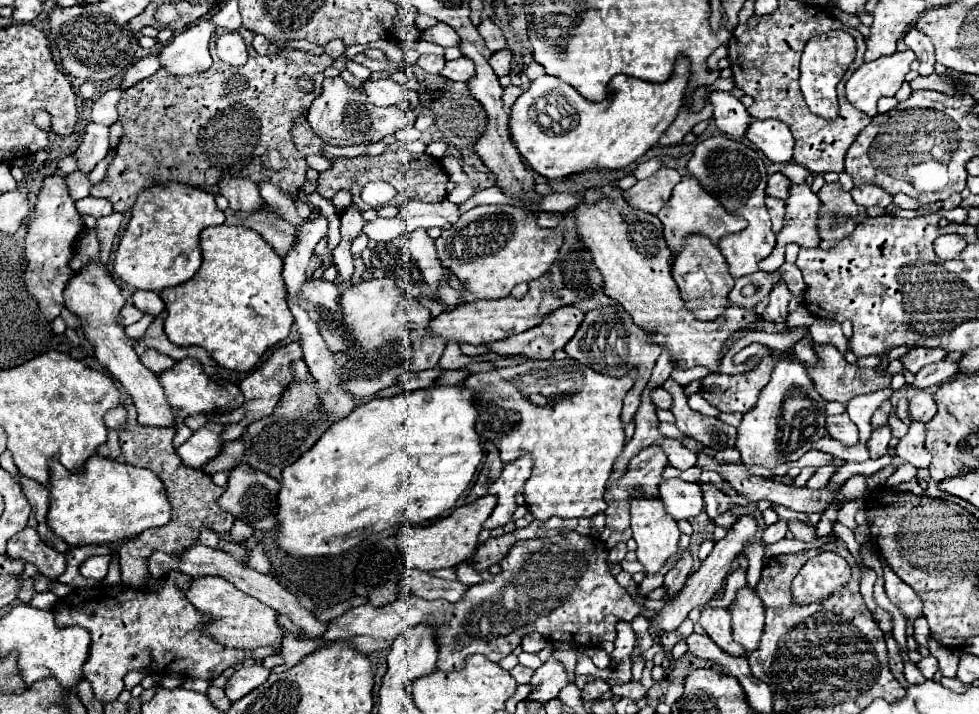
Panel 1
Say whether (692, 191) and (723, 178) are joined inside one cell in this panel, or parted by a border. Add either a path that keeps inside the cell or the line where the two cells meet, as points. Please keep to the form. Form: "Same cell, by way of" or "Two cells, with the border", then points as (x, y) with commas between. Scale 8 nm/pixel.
Two cells, with the border (689, 177), (694, 177), (706, 192), (709, 192), (715, 199), (718, 199), (721, 207), (724, 207), (730, 214), (737, 216)

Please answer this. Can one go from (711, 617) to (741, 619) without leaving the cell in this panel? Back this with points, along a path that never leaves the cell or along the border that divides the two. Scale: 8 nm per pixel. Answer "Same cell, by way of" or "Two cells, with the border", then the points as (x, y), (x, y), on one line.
Two cells, with the border (729, 609), (729, 615), (731, 615), (732, 621), (732, 638), (736, 641), (736, 644), (739, 644), (740, 646), (744, 647), (745, 655)

